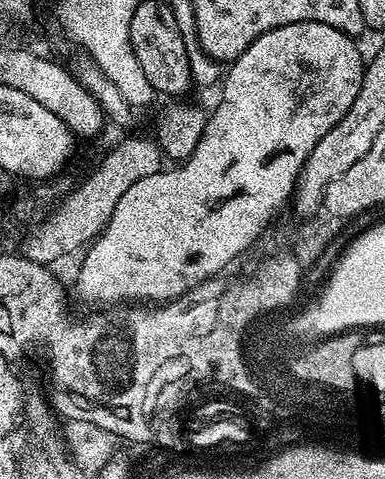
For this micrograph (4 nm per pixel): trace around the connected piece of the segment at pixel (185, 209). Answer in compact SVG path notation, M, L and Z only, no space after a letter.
M296 22L275 28L271 32L261 34L259 40L255 40L244 52L233 59L228 67L229 75L225 78L225 87L221 90L221 99L217 107L205 119L203 136L195 148L195 152L184 159L174 170L162 168L157 174L146 176L143 180L136 181L131 188L124 192L116 204L111 218L105 229L92 241L84 251L85 259L81 262L81 271L77 274L77 294L85 302L102 302L102 307L109 308L112 302L117 304L160 304L171 302L175 298L181 298L189 290L194 290L201 282L209 278L216 278L225 270L244 250L254 249L255 243L264 234L274 221L273 218L292 199L296 188L296 180L300 175L304 162L311 155L315 144L322 139L343 116L347 116L347 108L355 104L355 96L359 96L359 84L363 73L361 54L357 51L354 39L350 35L339 32L330 26L324 26L318 22Z

